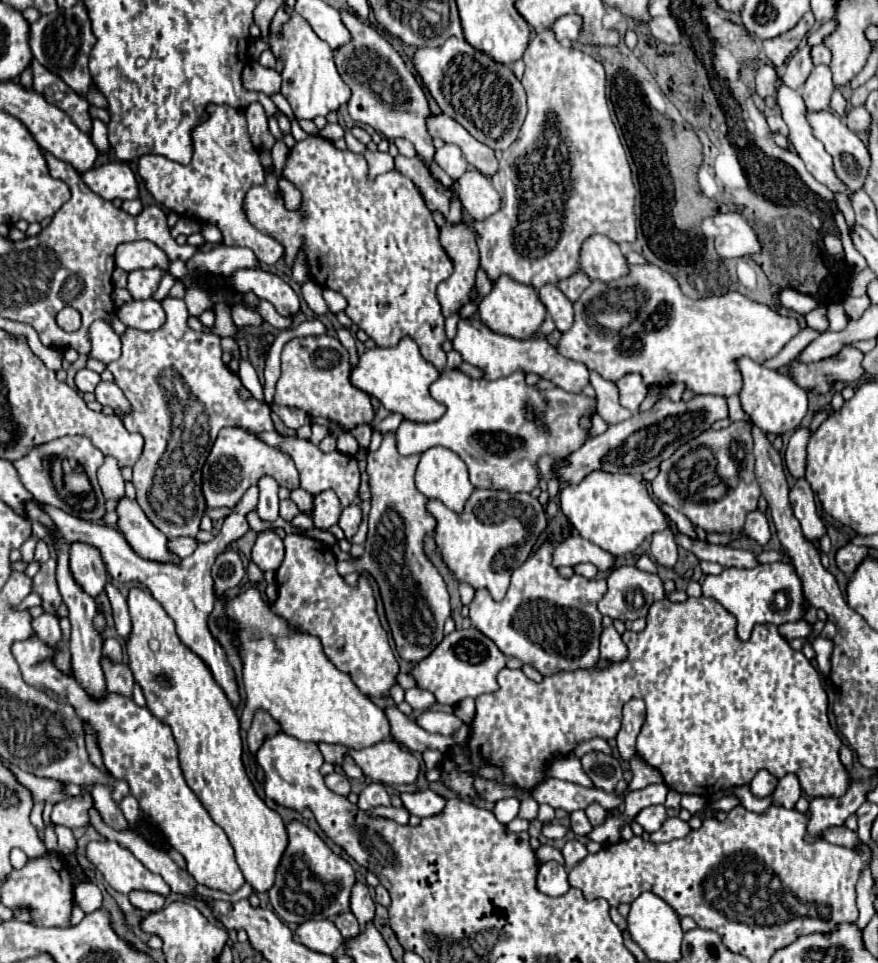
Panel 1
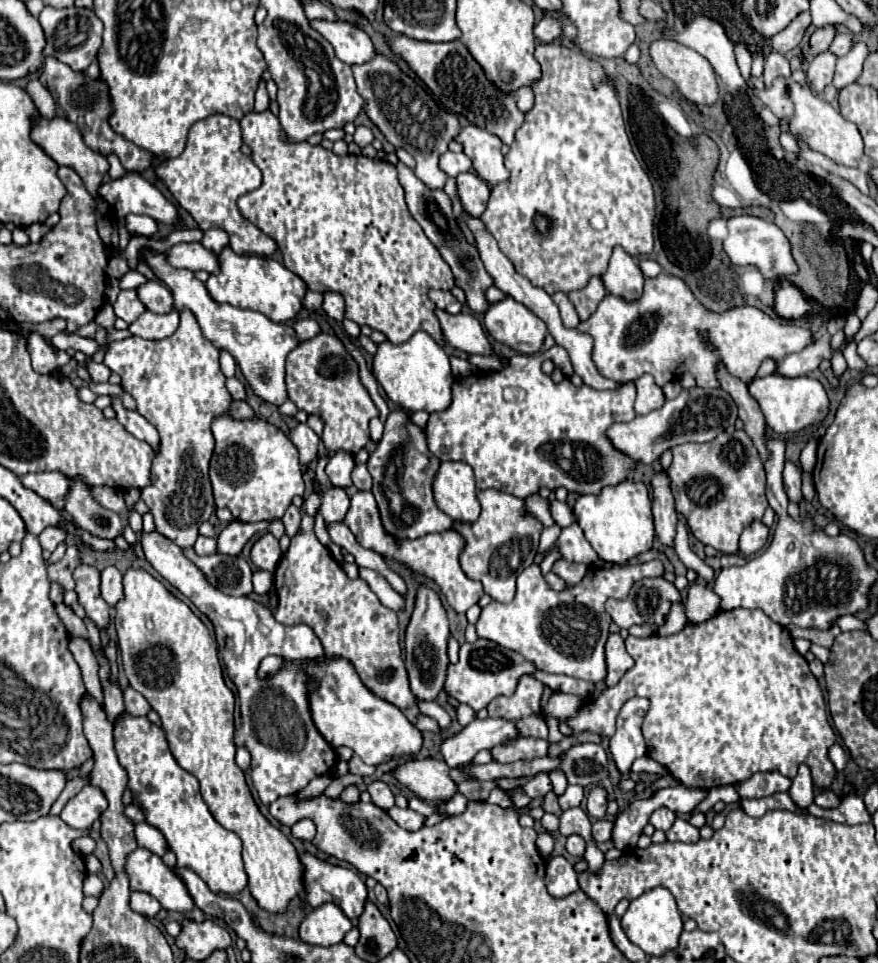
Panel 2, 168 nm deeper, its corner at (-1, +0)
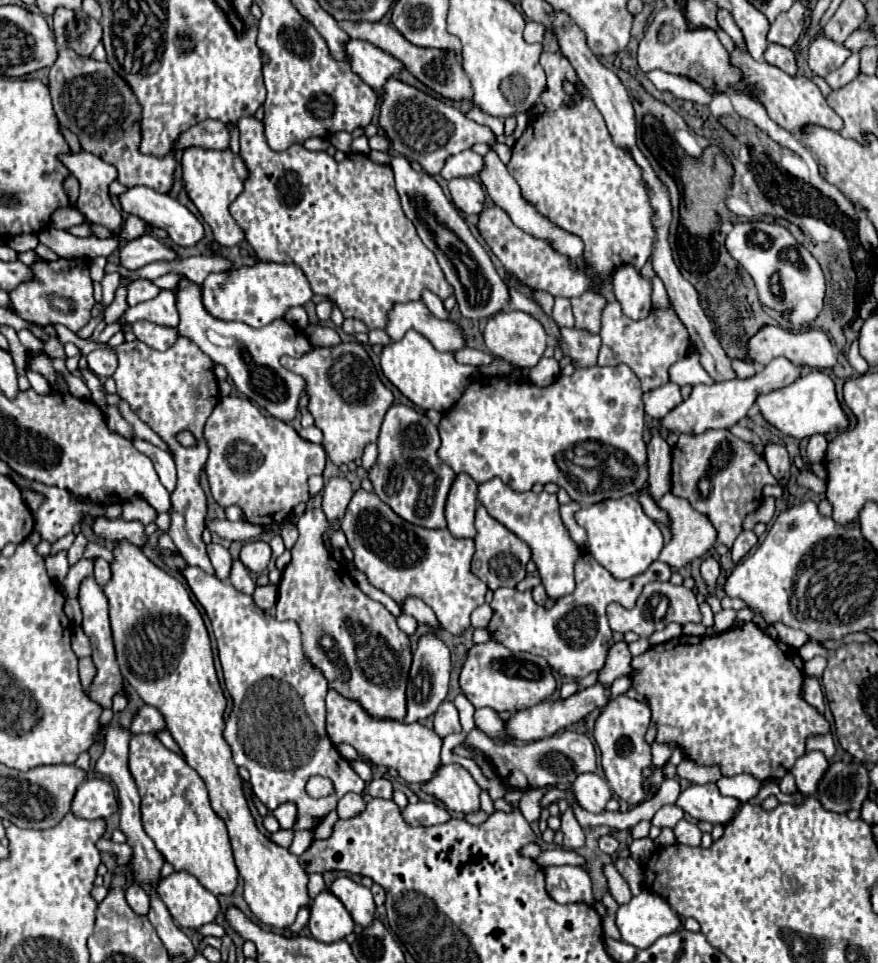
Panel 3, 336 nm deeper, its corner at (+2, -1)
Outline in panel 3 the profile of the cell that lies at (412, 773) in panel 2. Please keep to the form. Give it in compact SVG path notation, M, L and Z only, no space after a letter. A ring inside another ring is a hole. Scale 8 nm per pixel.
M460 764L440 766L436 776L422 786L424 792L436 796L454 812L478 812L480 810L480 792L482 788Z

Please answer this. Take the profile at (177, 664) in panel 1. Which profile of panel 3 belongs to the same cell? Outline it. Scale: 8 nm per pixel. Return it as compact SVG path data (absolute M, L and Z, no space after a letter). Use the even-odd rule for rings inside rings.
M118 540L112 548L114 560L112 560L112 578L104 586L104 594L110 602L110 622L112 622L112 634L114 634L114 646L116 646L116 660L122 670L122 676L128 680L128 684L142 696L142 700L148 706L154 706L162 712L168 732L176 740L176 744L182 748L186 762L200 774L204 780L210 802L214 812L226 822L230 844L234 850L234 860L238 866L238 872L244 880L244 900L252 914L258 918L258 922L272 926L272 928L290 928L298 916L298 910L302 906L310 904L308 896L308 874L300 868L298 856L290 854L286 848L280 848L274 844L268 836L264 836L250 814L248 802L242 792L242 780L238 776L238 766L232 762L232 752L228 742L222 736L224 730L224 710L226 710L226 698L222 694L220 682L216 678L214 670L214 656L210 648L210 638L202 620L202 614L198 612L196 604L190 600L190 594L182 582L178 582L174 576L158 568L154 562L146 558L146 554L136 548L128 540Z

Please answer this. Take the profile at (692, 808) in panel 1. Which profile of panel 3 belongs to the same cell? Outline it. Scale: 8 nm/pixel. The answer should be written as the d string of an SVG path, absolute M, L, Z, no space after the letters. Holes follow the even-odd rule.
M736 774L736 776L730 776L730 778L724 776L716 784L718 784L722 796L734 796L740 802L748 802L748 800L756 798L756 794L762 788L762 782L756 780L754 776L748 776L748 774Z

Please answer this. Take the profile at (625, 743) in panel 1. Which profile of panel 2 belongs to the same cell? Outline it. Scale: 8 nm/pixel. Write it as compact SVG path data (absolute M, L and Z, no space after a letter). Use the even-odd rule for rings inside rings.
M643 697L629 699L617 717L617 731L609 739L609 751L621 773L629 773L631 763L645 755L645 741L641 735L641 723L647 713L649 701Z

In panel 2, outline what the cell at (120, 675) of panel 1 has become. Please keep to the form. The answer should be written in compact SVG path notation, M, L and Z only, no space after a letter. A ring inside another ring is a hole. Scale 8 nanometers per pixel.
M127 687L123 691L123 701L125 701L125 709L131 715L147 715L147 711L151 709L149 703L145 701L143 695L139 695L133 687Z

